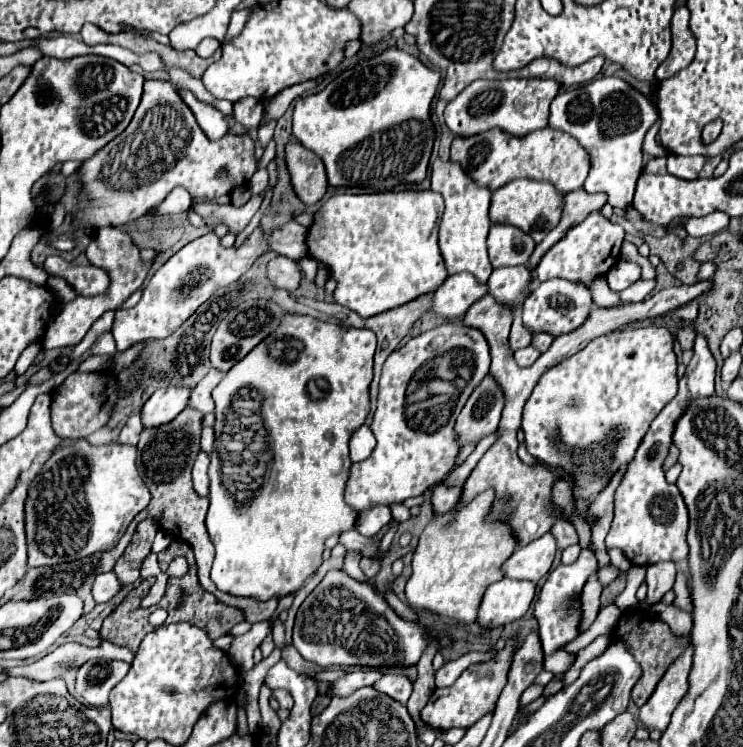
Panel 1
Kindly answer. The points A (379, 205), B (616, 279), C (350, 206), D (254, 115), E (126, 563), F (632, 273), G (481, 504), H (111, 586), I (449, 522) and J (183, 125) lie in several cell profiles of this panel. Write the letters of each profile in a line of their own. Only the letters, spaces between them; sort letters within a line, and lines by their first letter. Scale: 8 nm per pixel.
A C
B F
D
E
G I
H
J

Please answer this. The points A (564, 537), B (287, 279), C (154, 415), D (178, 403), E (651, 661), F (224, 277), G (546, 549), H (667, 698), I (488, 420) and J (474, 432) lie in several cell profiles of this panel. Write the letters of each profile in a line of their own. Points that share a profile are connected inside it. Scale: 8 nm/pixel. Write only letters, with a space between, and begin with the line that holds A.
A
B
C D
E
F
G
H
I J

